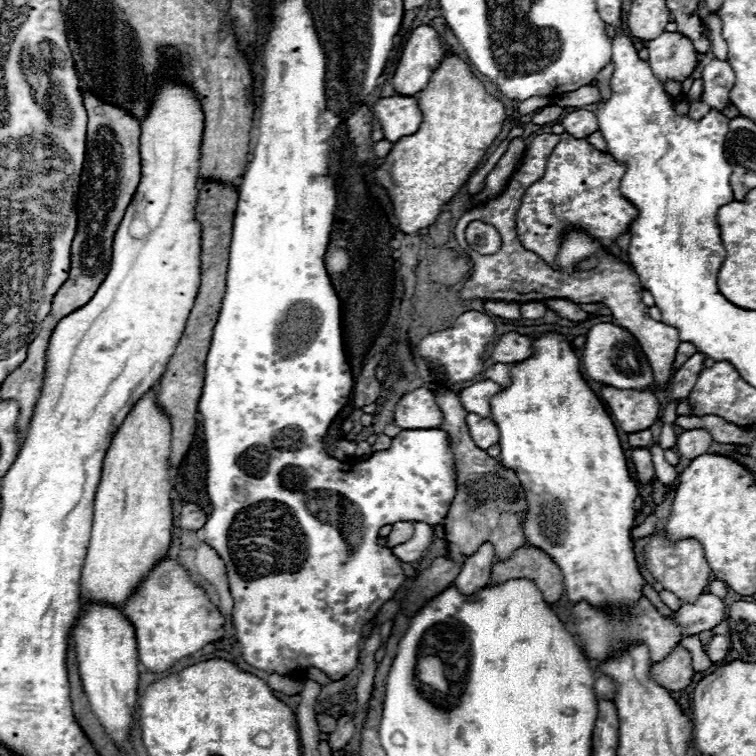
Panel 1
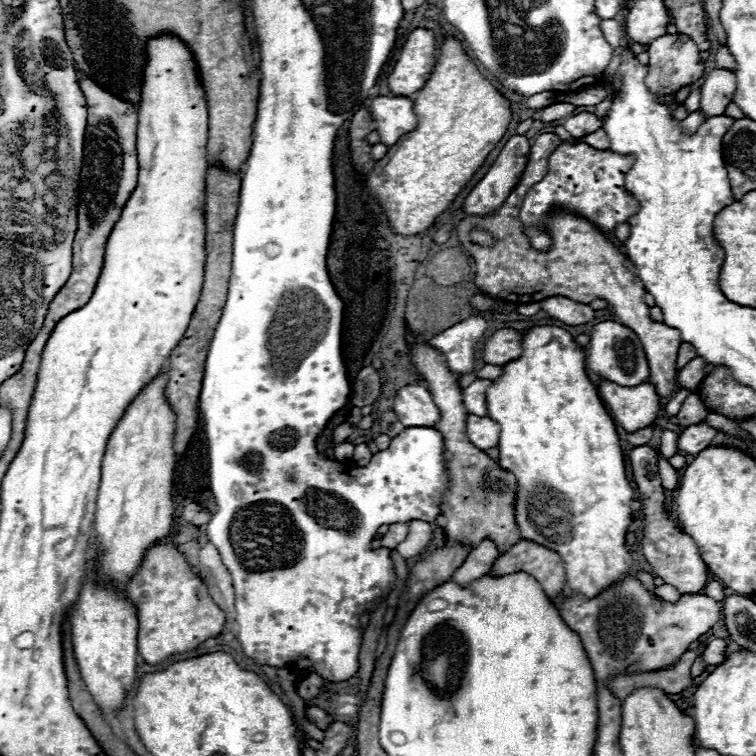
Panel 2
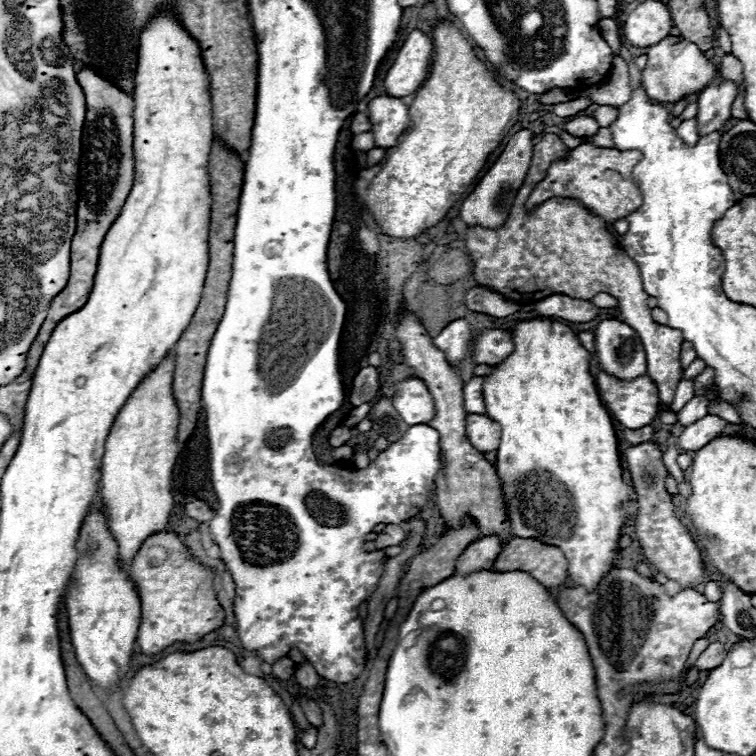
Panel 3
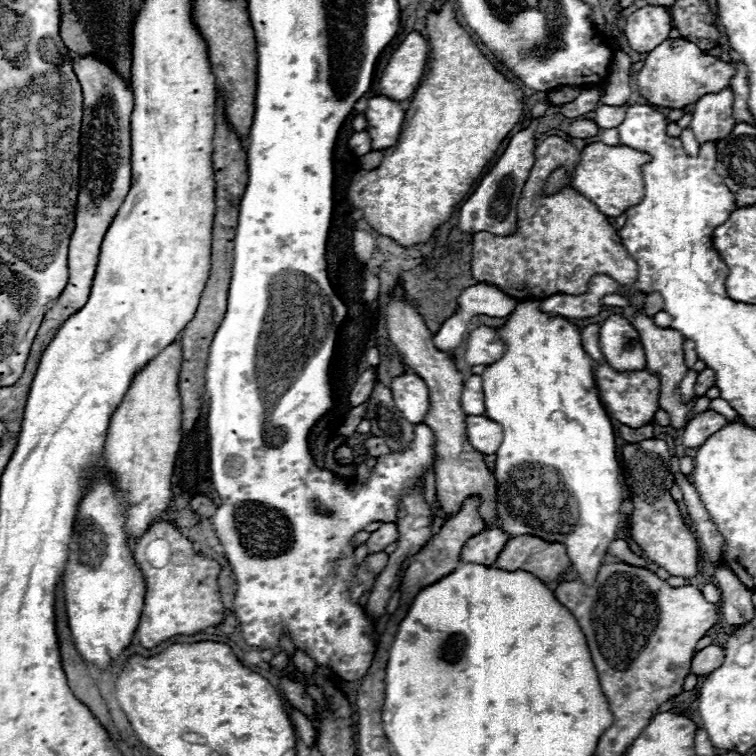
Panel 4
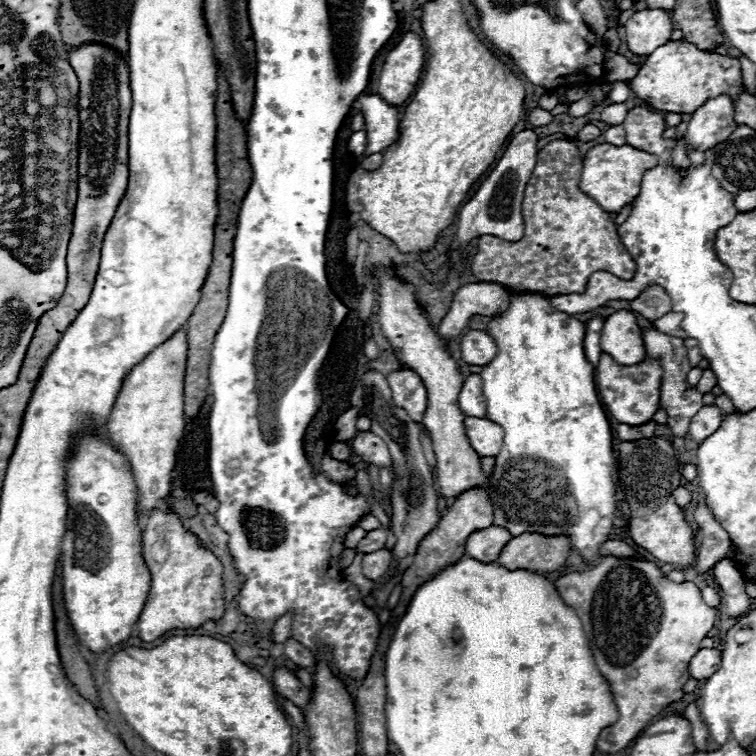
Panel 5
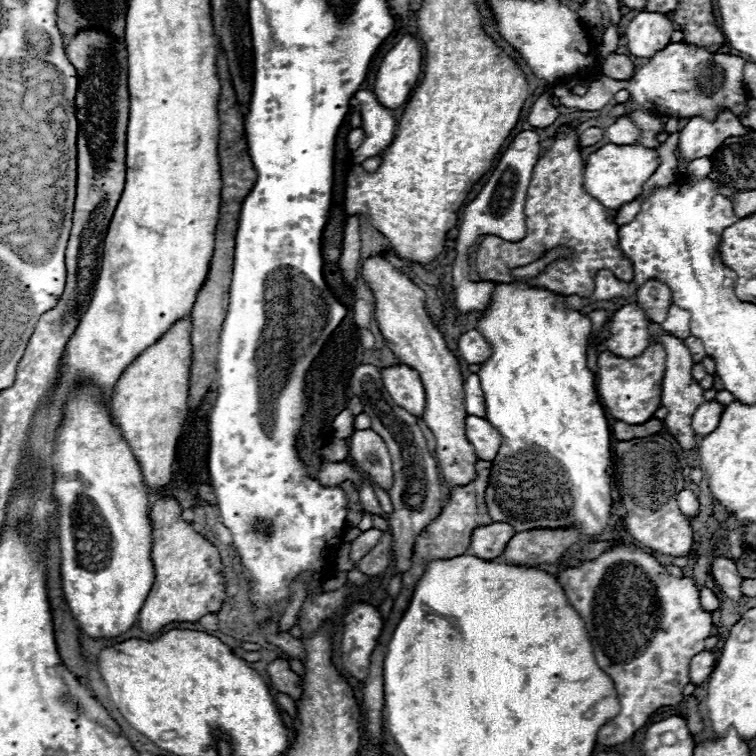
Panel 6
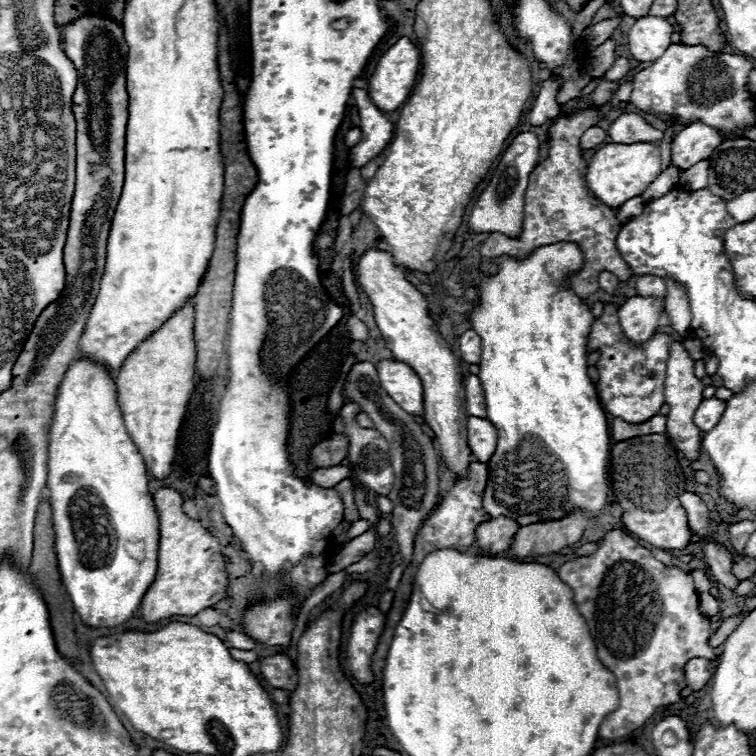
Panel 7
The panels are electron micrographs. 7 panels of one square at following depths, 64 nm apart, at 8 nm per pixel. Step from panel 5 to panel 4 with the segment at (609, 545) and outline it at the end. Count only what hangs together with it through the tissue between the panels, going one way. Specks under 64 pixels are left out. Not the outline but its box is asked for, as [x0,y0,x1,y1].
[608,539,648,568]

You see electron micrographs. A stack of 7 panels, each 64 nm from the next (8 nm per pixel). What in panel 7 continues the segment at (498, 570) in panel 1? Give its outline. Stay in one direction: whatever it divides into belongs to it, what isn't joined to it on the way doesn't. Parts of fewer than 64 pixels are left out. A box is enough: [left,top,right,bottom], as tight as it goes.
[510,512,588,560]

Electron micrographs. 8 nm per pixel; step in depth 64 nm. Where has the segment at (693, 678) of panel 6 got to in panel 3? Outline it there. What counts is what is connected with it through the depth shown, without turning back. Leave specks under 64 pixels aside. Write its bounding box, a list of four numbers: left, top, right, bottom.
[694,642,726,670]

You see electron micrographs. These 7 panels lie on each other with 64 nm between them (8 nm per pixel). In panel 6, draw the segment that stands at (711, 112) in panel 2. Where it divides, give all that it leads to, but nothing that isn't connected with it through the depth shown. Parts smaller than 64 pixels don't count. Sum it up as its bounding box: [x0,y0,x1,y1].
[678,110,746,160]

